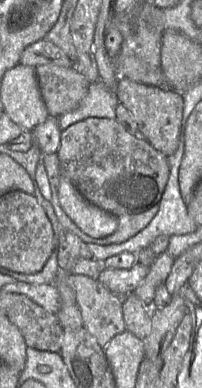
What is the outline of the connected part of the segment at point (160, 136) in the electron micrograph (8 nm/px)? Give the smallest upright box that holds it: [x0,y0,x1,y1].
[115,77,183,157]

